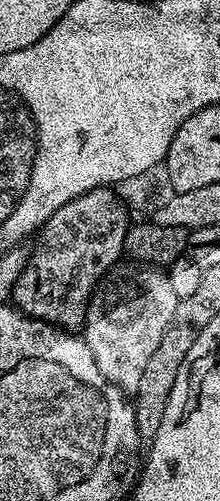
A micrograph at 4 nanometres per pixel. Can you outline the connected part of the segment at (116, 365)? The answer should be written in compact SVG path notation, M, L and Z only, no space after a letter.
M118 263L105 274L93 290L89 310L85 316L83 336L99 363L99 371L107 375L126 394L136 394L139 379L155 347L163 339L175 315L178 298L171 288L171 279L164 268L140 263Z

